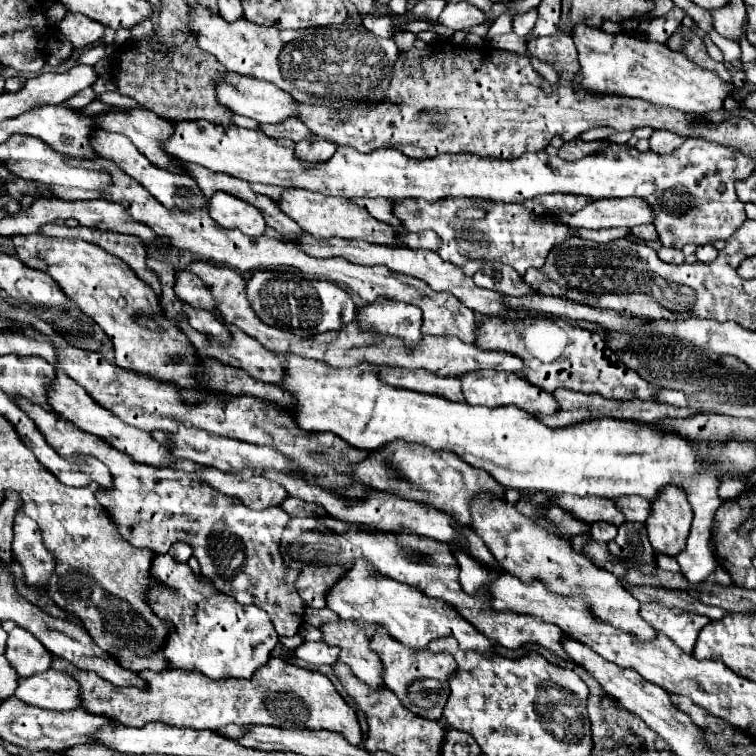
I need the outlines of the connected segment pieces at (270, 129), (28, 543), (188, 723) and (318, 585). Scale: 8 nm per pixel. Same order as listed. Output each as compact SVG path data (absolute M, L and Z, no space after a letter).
M299 119L281 121L281 123L275 123L275 125L259 125L259 129L271 139L291 139L295 143L311 135L311 131L305 129L305 125Z
M17 511L13 531L13 555L21 563L27 583L37 583L39 593L47 593L47 581L55 570L55 559L45 549L39 527L27 515Z
M271 657L263 667L259 667L251 679L237 679L237 677L227 677L227 679L209 679L203 677L199 671L185 671L185 669L163 669L163 671L141 671L141 677L147 681L147 689L141 691L137 687L115 687L109 681L103 681L97 673L87 673L75 669L71 663L53 659L53 669L61 669L71 673L79 685L81 685L81 701L83 709L101 717L109 717L119 721L121 725L127 727L143 727L151 721L161 721L167 725L175 727L189 727L189 729L221 729L229 723L235 725L271 725L271 727L283 727L283 729L327 729L341 733L351 745L361 743L361 727L357 721L357 713L353 707L345 703L345 699L337 693L335 685L325 677L323 673L317 671L307 671L295 665L285 663L283 659Z
M333 565L333 567L305 567L295 581L297 593L309 607L323 607L323 597L327 597L327 589L343 575L347 567Z

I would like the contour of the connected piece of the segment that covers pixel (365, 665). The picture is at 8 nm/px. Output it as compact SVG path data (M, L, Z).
M339 619L323 625L321 633L325 637L325 643L337 645L341 651L349 651L349 653L341 653L339 661L347 663L359 681L363 681L371 689L385 687L381 661L377 653L369 649L369 639L359 623Z

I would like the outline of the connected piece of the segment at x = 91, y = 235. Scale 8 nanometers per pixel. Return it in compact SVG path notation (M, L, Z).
M81 227L81 239L99 245L101 249L105 249L107 253L123 259L137 277L141 277L141 281L145 281L157 295L161 293L161 285L159 285L159 277L155 277L155 273L151 273L151 269L147 269L147 245L133 235L121 235L115 231L101 231L97 227Z

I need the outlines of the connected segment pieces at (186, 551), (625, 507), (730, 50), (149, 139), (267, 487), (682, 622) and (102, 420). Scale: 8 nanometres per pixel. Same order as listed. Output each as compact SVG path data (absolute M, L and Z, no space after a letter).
M175 543L175 545L169 549L169 555L175 557L175 561L187 563L189 557L191 557L191 547L189 547L187 543Z
M619 497L615 499L615 505L625 513L627 521L645 523L651 513L651 503L643 501L643 497Z
M714 29L709 33L709 37L711 37L711 41L723 51L725 61L739 61L739 55L741 55L739 43L735 43L735 41L727 41L725 37L719 37Z
M131 109L129 113L103 113L97 117L97 123L107 131L129 137L131 143L159 169L179 175L185 173L181 161L167 155L167 151L161 147L161 143L173 133L171 121L157 117L149 109Z
M201 469L197 471L199 477L207 481L207 485L213 485L225 495L237 497L247 505L249 509L267 509L267 507L279 507L287 499L287 491L261 475L253 475L249 479L241 479L231 473L223 473L219 469Z
M647 603L641 607L641 617L653 625L655 631L667 635L685 653L693 653L699 631L711 621L709 617L685 613L681 609L659 607L657 603Z
M57 371L57 377L55 377L55 389L51 387L49 389L49 405L61 415L65 417L67 421L71 421L77 429L85 431L85 433L91 433L91 435L97 435L101 437L103 441L107 441L111 447L127 453L129 457L135 457L135 461L139 463L147 463L147 465L155 465L155 467L165 467L167 465L167 459L159 453L159 441L147 433L147 431L141 431L141 429L135 429L123 421L119 421L119 417L115 417L113 413L109 413L107 409L103 409L101 405L97 405L87 393L85 389L75 383L73 379L69 379L65 373Z

